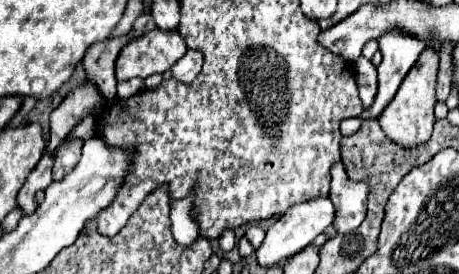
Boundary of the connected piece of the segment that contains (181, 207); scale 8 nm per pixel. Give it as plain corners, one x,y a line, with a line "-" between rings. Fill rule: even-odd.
194,190
182,200
170,200
170,206
172,206
172,212
170,212
172,234
174,234
176,242
182,244
182,246
190,246
200,234
198,224
192,222
192,218
190,218
192,202
194,202

